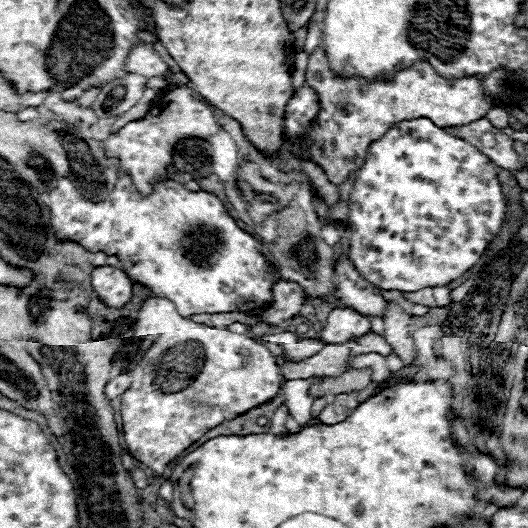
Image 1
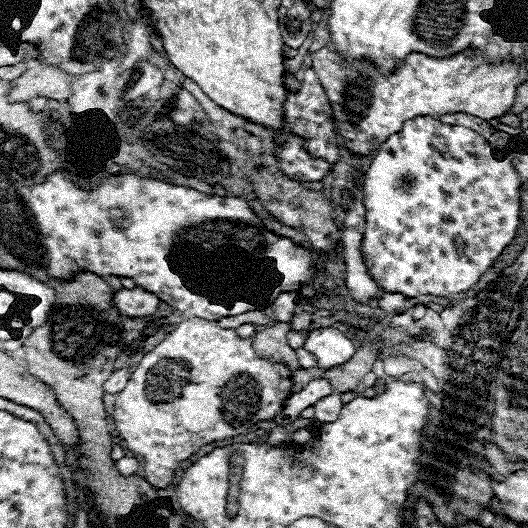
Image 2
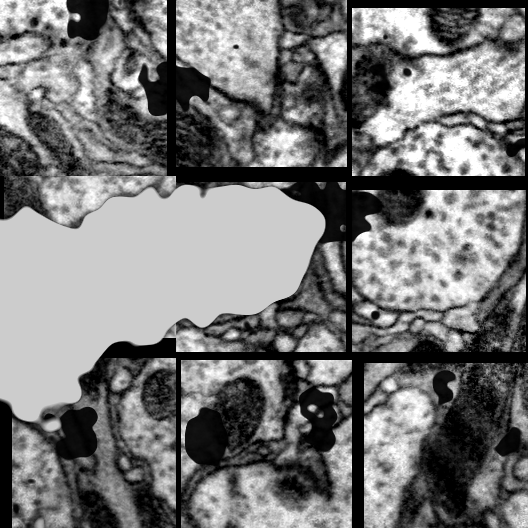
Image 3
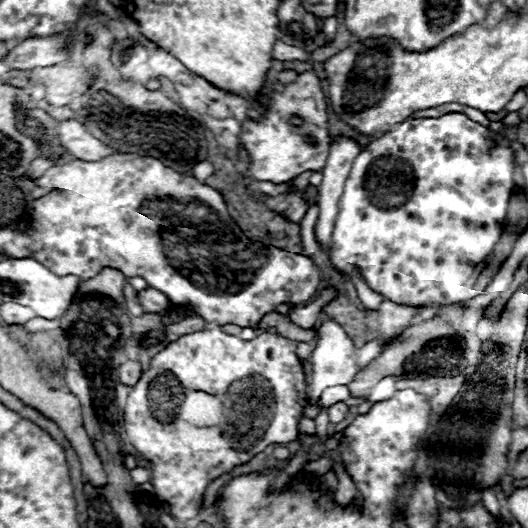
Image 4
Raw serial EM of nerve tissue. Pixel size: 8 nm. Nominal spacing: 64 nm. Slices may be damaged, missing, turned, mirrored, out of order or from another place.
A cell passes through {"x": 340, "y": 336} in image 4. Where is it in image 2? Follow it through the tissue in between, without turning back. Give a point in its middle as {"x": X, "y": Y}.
{"x": 332, "y": 349}

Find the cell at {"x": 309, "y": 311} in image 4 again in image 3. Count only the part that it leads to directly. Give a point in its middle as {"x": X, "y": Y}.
{"x": 289, "y": 320}

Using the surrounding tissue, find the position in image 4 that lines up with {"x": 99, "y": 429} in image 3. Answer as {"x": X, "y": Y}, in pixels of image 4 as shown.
{"x": 104, "y": 429}

